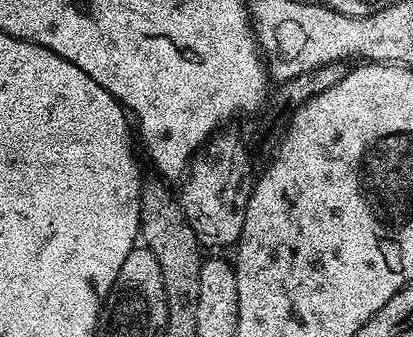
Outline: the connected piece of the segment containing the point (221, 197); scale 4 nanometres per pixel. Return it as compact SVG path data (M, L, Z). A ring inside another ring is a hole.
M223 132L213 135L204 145L183 177L181 188L178 188L180 209L205 249L231 249L239 241L244 211L252 193L253 181L248 180L248 175L254 172L254 168L250 163L249 149L245 141L243 144L234 133Z

